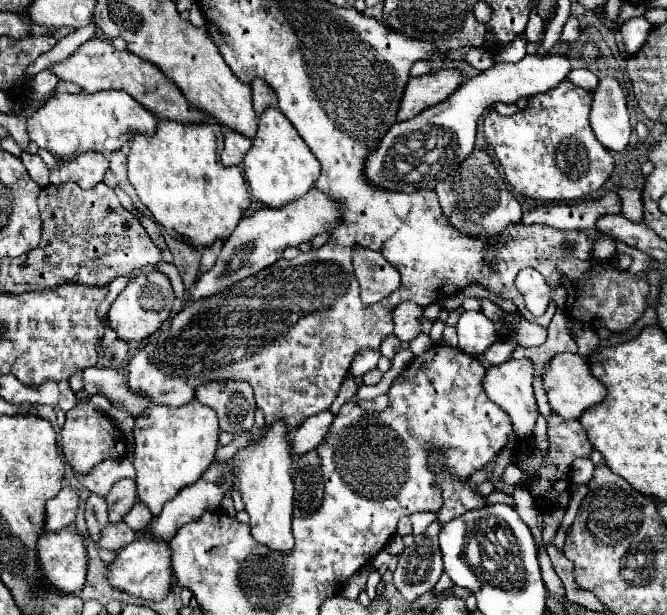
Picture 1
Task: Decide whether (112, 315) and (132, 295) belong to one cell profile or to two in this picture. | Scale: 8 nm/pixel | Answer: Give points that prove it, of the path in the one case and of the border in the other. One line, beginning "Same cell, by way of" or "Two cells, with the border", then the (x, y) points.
Same cell, by way of (122, 314)

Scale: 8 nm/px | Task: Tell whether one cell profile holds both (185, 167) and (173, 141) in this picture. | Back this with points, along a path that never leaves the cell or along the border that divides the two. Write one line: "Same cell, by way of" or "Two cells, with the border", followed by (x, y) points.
Same cell, by way of (175, 154)

